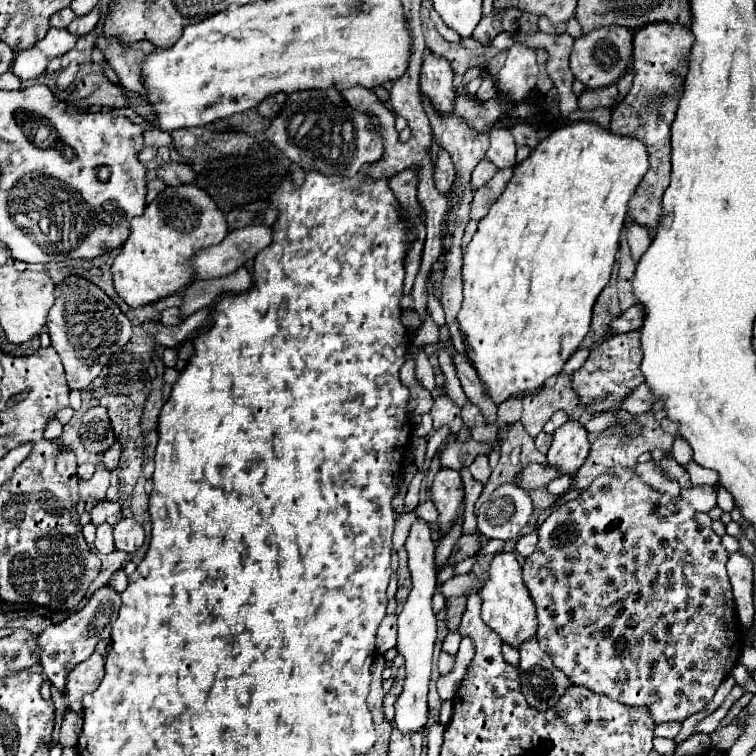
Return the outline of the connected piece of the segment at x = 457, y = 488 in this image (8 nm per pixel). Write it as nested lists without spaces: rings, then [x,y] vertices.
[[[439,469],[431,485],[431,501],[439,509],[439,527],[445,533],[459,513],[459,503],[463,501],[463,483],[455,469]]]

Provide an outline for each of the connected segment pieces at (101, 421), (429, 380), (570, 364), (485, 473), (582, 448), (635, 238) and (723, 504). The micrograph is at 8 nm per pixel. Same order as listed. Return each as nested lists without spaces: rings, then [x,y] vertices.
[[[91,407],[83,415],[79,435],[81,435],[81,441],[87,451],[105,453],[115,443],[115,435],[113,435],[113,427],[111,427],[107,409],[105,407]]]
[[[419,351],[419,355],[415,357],[415,363],[417,363],[415,373],[417,373],[419,383],[421,383],[425,389],[431,391],[431,389],[435,387],[435,373],[433,373],[433,367],[429,365],[429,361],[427,361],[427,355],[425,355],[423,351]]]
[[[579,349],[579,351],[575,351],[575,353],[567,359],[567,365],[563,367],[563,373],[565,373],[565,375],[571,375],[573,371],[577,371],[577,369],[585,363],[587,355],[589,355],[589,349]]]
[[[475,457],[475,461],[469,465],[469,471],[473,475],[473,479],[485,483],[491,475],[491,467],[489,467],[489,459],[487,457]]]
[[[567,421],[553,433],[553,443],[547,453],[547,463],[561,469],[565,475],[577,473],[589,455],[589,433],[579,421]]]
[[[631,221],[627,227],[627,241],[629,241],[629,247],[631,247],[631,253],[633,253],[633,259],[639,261],[639,257],[643,255],[643,249],[649,247],[651,243],[651,237],[649,237],[649,231],[645,225],[639,225],[637,221]]]
[[[717,487],[717,505],[727,513],[735,507],[735,501],[733,501],[731,493],[725,487]]]

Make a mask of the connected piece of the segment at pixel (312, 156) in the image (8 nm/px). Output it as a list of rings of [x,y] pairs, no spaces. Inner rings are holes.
[[[307,89],[307,91],[291,93],[279,115],[273,117],[269,127],[265,129],[265,137],[293,163],[301,165],[303,169],[319,169],[327,175],[353,177],[359,173],[361,165],[375,163],[383,155],[383,135],[381,135],[379,119],[367,111],[359,111],[351,107],[337,89]]]

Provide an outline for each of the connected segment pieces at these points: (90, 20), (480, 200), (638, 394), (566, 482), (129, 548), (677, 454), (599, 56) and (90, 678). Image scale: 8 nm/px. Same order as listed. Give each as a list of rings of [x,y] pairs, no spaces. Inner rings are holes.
[[[97,5],[91,13],[87,13],[85,17],[75,17],[75,19],[69,23],[67,31],[69,31],[69,33],[75,33],[77,37],[81,37],[81,35],[87,35],[87,33],[97,25],[97,21],[99,21],[99,5]]]
[[[509,167],[509,169],[499,169],[499,171],[495,173],[495,177],[493,177],[485,187],[481,187],[481,189],[475,193],[473,203],[471,203],[471,219],[473,219],[473,221],[479,221],[479,219],[483,219],[483,217],[487,215],[489,207],[491,207],[493,201],[501,195],[505,183],[509,181],[511,173],[513,173],[511,167]]]
[[[639,385],[619,403],[619,407],[623,411],[629,411],[631,415],[639,415],[639,413],[645,413],[645,411],[651,411],[653,401],[655,401],[655,397],[649,393],[647,385]]]
[[[557,477],[555,481],[551,481],[549,485],[547,485],[547,489],[553,493],[553,495],[563,495],[569,487],[571,487],[571,481],[573,481],[573,477]]]
[[[121,519],[113,527],[113,539],[115,539],[115,549],[125,551],[125,553],[133,553],[143,545],[145,531],[135,519]]]
[[[675,437],[675,445],[673,445],[673,457],[679,465],[687,465],[691,461],[691,447],[681,439],[681,437]]]
[[[611,25],[601,31],[591,31],[587,37],[575,41],[571,51],[571,71],[575,79],[579,79],[589,89],[611,85],[621,77],[621,73],[627,71],[631,49],[633,49],[633,33],[629,29]]]
[[[91,655],[89,659],[75,665],[75,669],[67,675],[65,699],[69,701],[69,709],[81,713],[81,697],[97,689],[103,677],[103,657]]]

